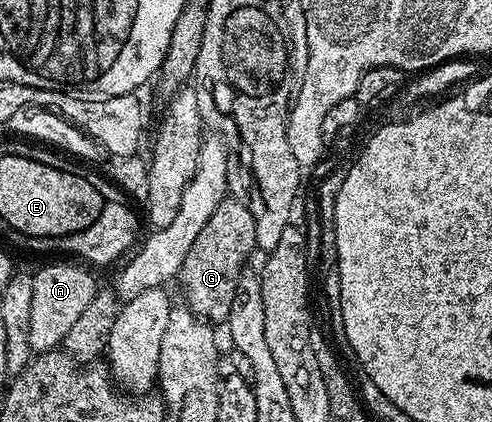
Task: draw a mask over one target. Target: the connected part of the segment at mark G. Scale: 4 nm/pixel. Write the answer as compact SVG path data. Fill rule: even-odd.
M234 196L224 198L221 204L209 216L205 228L193 240L189 252L185 255L185 264L179 269L178 281L183 281L185 304L199 318L205 318L212 324L226 323L229 308L233 304L233 292L237 292L237 280L244 273L247 257L255 245L255 221L251 215L252 207L238 202Z

